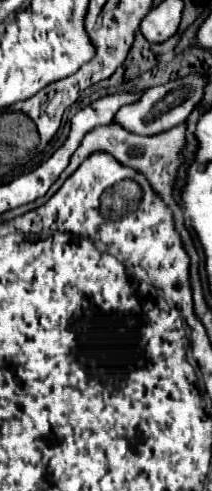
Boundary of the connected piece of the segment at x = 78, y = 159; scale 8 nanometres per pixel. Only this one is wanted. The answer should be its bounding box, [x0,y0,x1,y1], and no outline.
[27,122,187,210]

